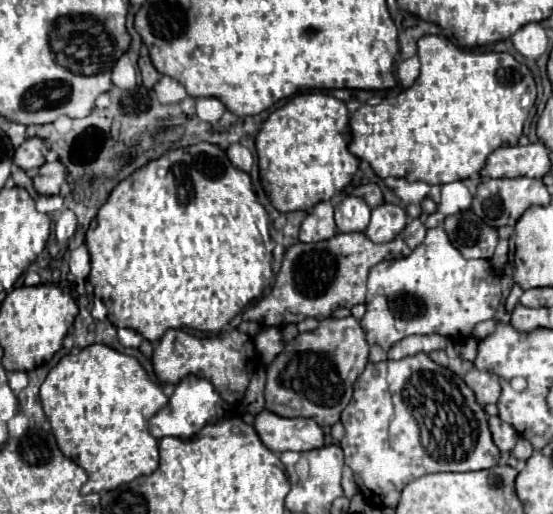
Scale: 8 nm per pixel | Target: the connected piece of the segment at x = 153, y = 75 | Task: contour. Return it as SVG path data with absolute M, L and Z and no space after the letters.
M140 55L138 67L140 67L140 73L142 73L142 83L144 83L144 87L146 87L146 89L152 89L152 87L160 81L162 75L156 71L156 67L152 65L152 61L150 61L148 55Z

